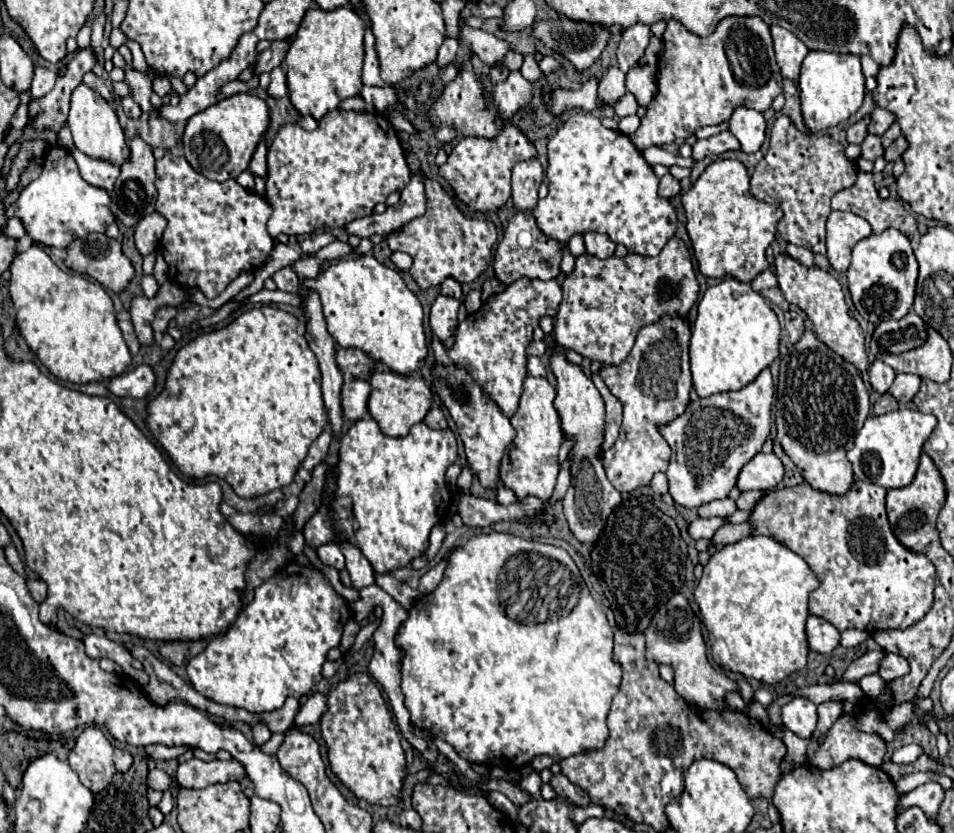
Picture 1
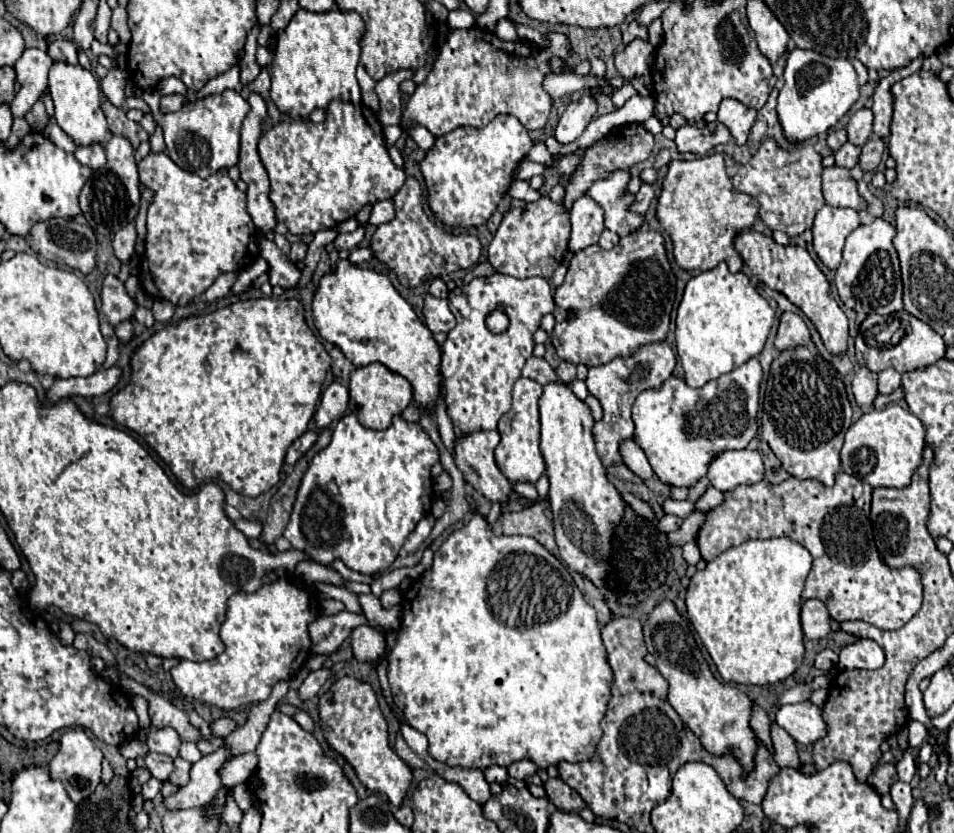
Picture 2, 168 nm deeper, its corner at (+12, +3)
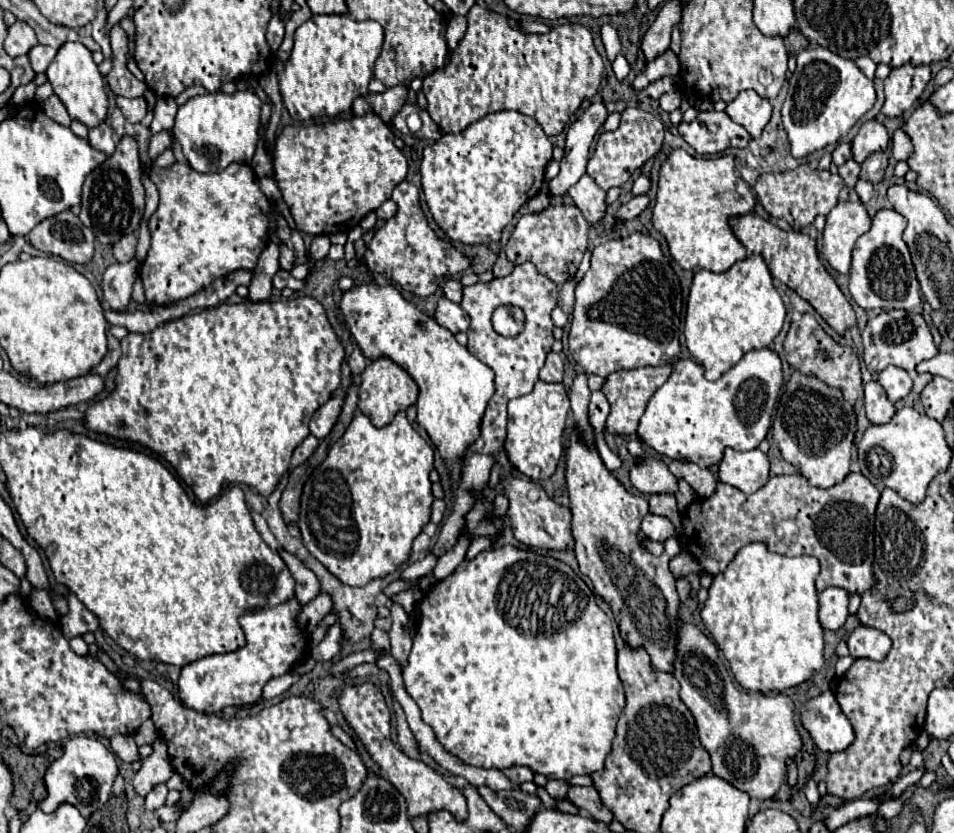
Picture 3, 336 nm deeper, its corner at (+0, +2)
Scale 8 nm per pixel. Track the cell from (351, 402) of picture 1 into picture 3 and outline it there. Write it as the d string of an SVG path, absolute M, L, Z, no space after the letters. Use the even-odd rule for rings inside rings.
M330 397L328 403L324 403L324 405L312 415L308 427L310 427L310 433L312 433L316 439L324 439L324 437L332 431L334 423L336 423L340 411L342 411L342 403L344 403L344 401L338 399L338 397Z

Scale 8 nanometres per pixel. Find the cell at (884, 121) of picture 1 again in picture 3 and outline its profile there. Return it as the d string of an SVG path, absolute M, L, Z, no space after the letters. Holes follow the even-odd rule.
M872 119L872 121L866 121L858 135L852 139L852 159L856 163L862 163L868 155L872 153L878 153L878 151L884 151L890 143L890 137L886 133L886 127Z

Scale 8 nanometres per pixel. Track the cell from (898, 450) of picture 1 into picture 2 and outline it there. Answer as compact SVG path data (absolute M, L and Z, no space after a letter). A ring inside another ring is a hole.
M888 404L882 410L870 410L856 420L846 432L844 446L840 450L842 470L868 482L872 488L890 486L904 488L910 484L912 472L918 468L924 450L924 426L922 422L898 404Z

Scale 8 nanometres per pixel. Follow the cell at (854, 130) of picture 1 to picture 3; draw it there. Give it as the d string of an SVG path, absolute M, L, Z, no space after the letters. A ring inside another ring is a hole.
M840 143L840 145L832 151L832 163L836 163L838 167L844 165L850 157L852 157L852 153L850 153L850 143Z

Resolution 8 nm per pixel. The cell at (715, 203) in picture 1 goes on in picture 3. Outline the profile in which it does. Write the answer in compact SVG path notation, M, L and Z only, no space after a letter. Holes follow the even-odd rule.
M672 149L658 173L652 225L666 239L672 259L682 269L708 269L722 273L746 257L746 249L734 237L728 217L746 215L752 213L752 209L754 193L750 185L734 173L734 157L722 155L716 159L698 159L684 149Z

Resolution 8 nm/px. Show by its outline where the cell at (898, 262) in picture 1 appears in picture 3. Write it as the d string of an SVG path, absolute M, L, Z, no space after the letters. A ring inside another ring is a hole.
M880 209L872 217L872 227L858 237L852 251L850 271L850 293L862 309L918 309L920 307L920 285L914 273L914 265L908 247L902 239L906 219L894 209Z

